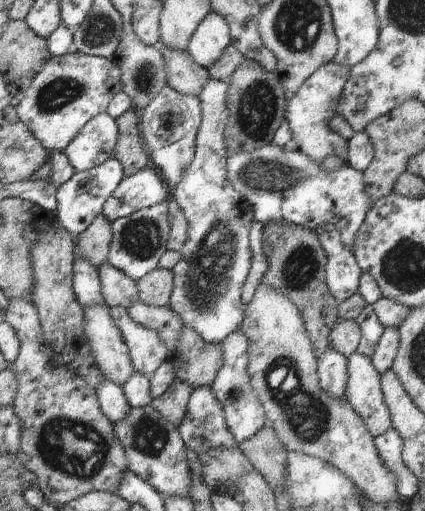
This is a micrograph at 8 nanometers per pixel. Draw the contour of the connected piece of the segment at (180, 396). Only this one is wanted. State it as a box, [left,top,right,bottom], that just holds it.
[152,379,193,427]

